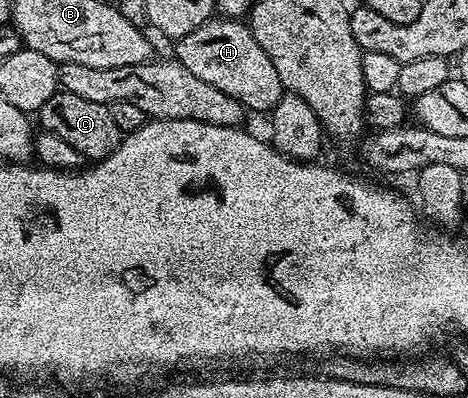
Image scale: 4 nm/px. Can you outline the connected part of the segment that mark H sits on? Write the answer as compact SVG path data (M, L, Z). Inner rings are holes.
M212 18L206 20L197 30L189 30L179 40L174 41L174 59L190 70L201 82L209 82L209 86L217 86L221 94L229 94L229 98L237 98L244 109L255 112L270 113L272 108L284 94L281 77L269 54L261 50L257 38L253 38L250 27L239 18Z

